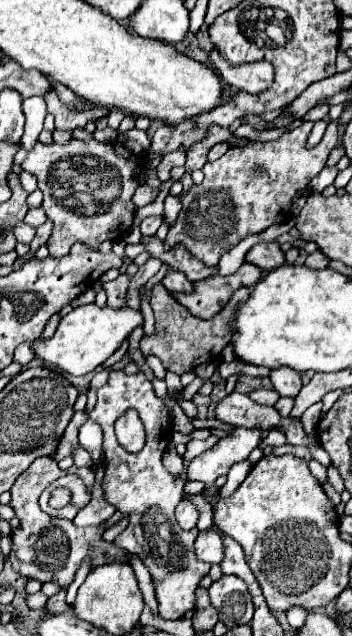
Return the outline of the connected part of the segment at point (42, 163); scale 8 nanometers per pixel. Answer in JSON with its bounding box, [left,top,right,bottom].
[22,140,144,258]

